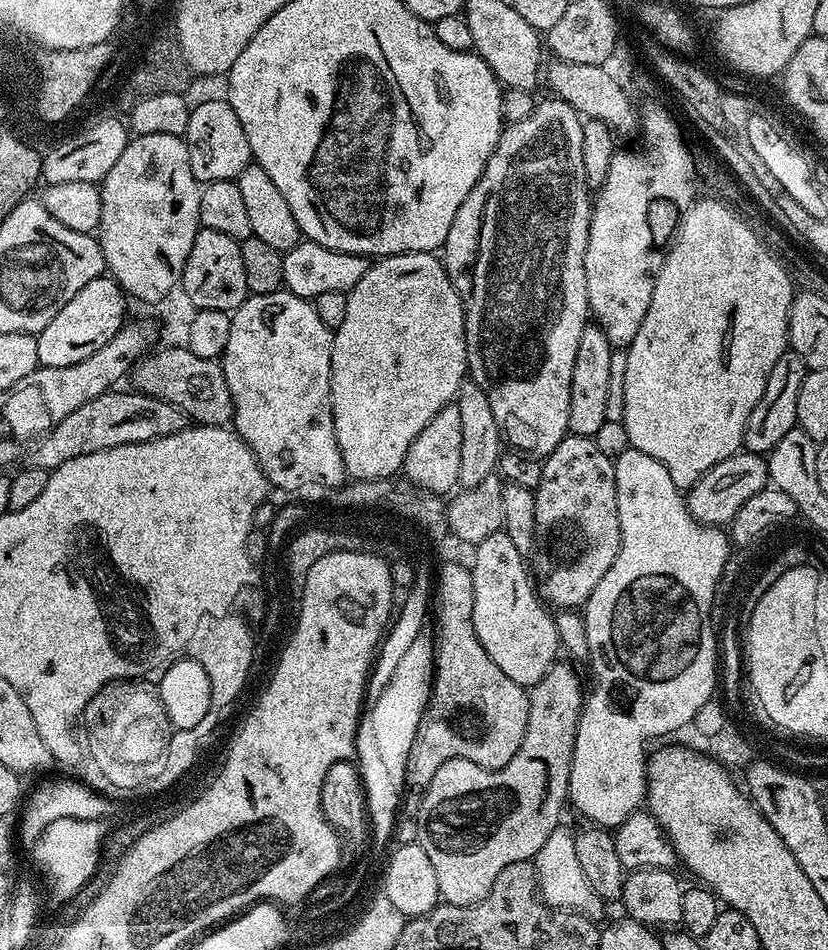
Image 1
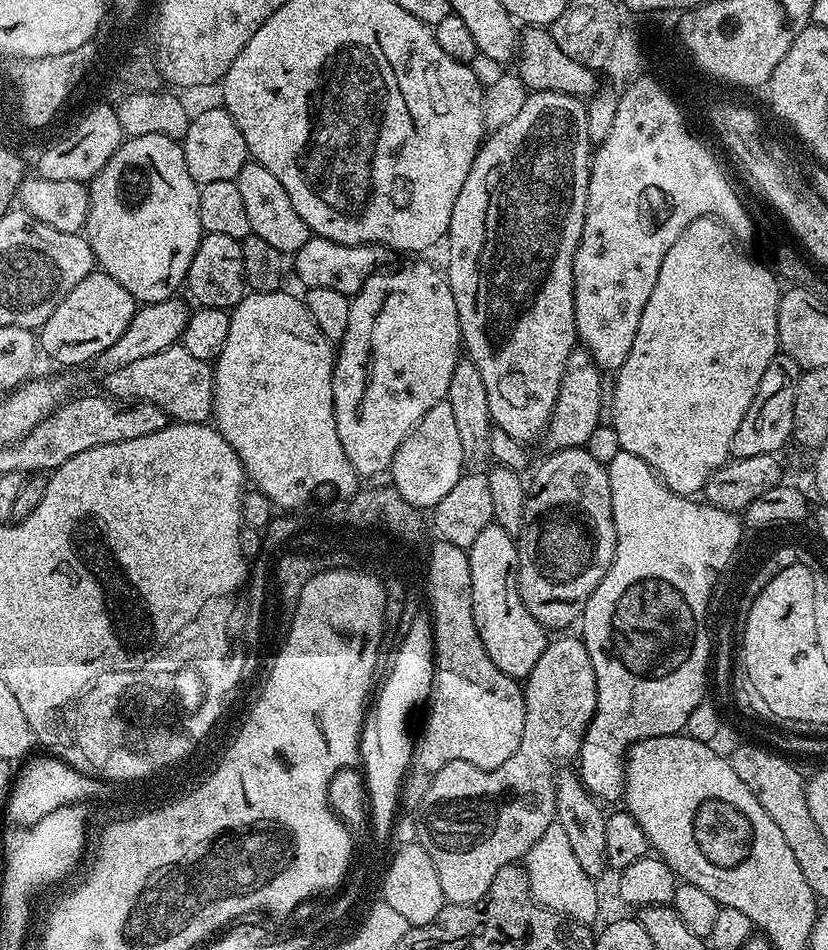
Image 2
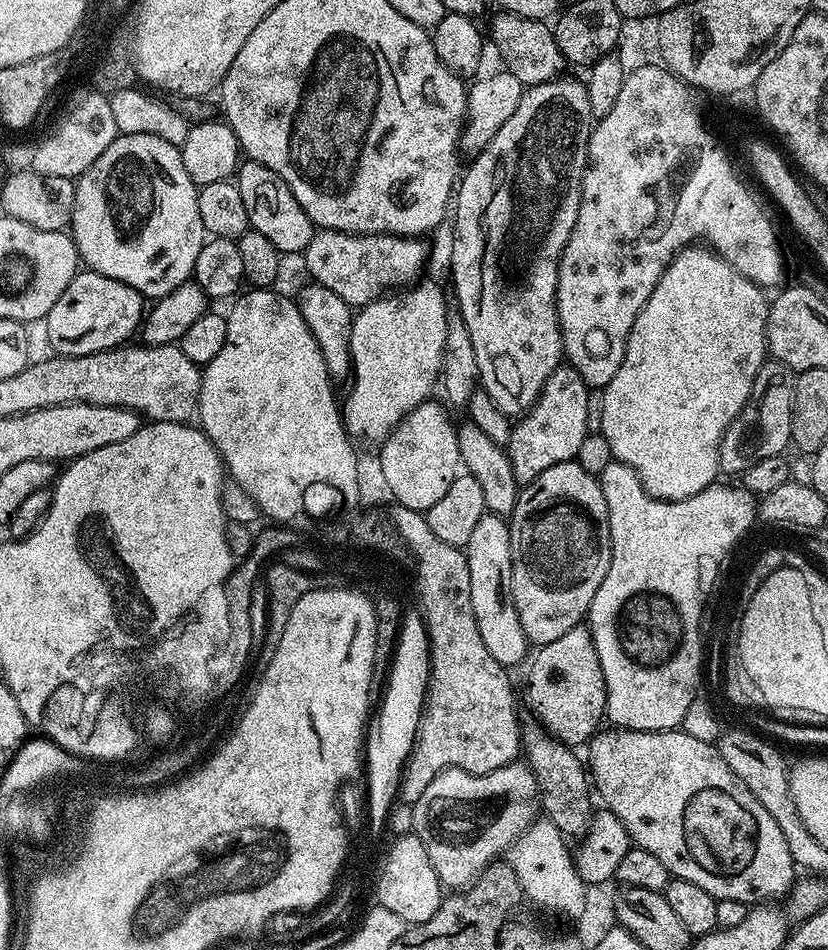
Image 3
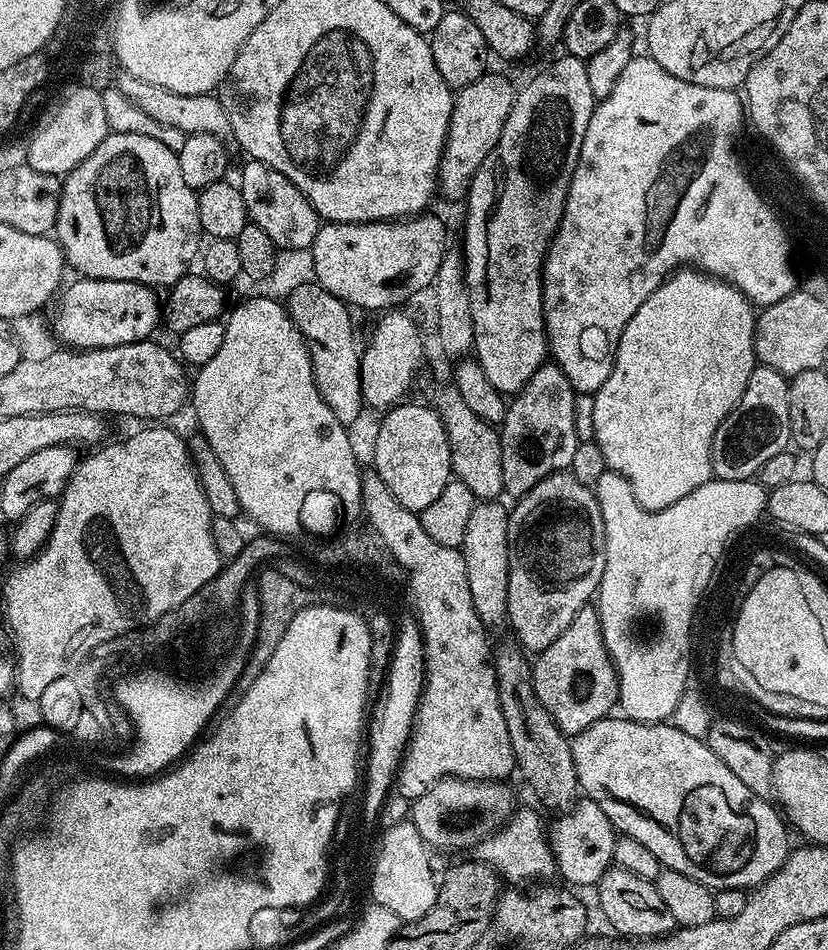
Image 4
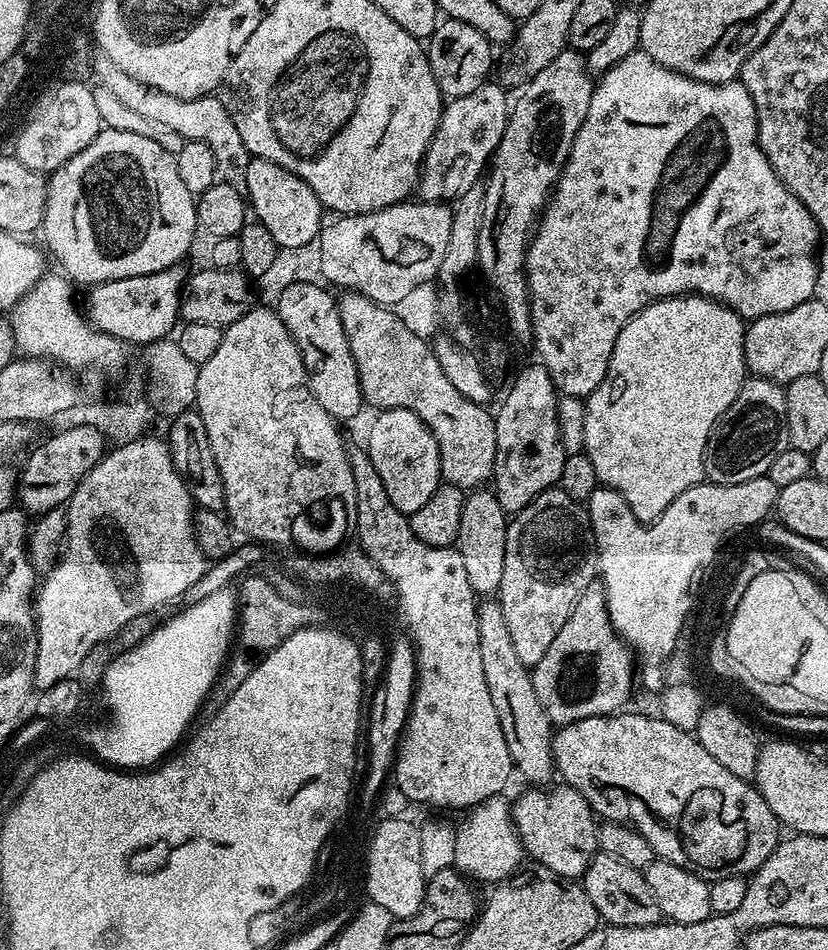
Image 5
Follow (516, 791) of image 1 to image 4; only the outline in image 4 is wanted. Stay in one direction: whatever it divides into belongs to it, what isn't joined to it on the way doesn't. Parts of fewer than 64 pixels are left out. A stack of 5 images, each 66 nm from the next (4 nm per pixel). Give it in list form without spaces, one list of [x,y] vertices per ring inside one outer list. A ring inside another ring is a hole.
[[[589,606],[574,614],[574,622],[535,657],[532,664],[532,685],[538,694],[538,702],[554,718],[565,736],[577,736],[586,726],[603,720],[617,707],[620,687],[616,667],[612,664],[602,638],[600,615]],[[440,780],[426,794],[411,801],[412,825],[422,834],[429,849],[464,852],[475,849],[486,837],[507,824],[513,815],[512,792],[499,780]]]

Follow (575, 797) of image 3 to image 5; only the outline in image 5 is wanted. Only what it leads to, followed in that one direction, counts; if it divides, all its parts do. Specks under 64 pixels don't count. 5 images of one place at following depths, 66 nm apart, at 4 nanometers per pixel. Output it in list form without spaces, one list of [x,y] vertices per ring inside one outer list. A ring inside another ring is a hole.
[[[484,598],[477,603],[478,610],[478,650],[482,654],[482,671],[486,674],[486,686],[490,689],[490,698],[494,702],[494,710],[498,710],[498,722],[502,726],[502,734],[506,734],[506,750],[510,750],[510,758],[515,771],[525,776],[531,785],[548,786],[553,783],[552,776],[557,775],[556,763],[552,757],[552,738],[554,725],[546,714],[542,702],[538,702],[538,690],[534,690],[532,673],[529,665],[519,661],[518,654],[510,639],[510,630],[506,626],[506,618],[502,615],[499,599]]]

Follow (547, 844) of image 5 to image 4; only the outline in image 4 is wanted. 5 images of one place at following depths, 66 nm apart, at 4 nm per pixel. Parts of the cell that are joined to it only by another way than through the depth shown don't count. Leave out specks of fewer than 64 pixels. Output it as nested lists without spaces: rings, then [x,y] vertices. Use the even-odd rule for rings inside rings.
[[[587,798],[577,799],[571,808],[557,816],[560,817],[550,824],[547,833],[559,875],[564,875],[563,883],[576,890],[599,884],[602,874],[614,864],[612,855],[618,833],[610,818],[606,818],[606,813],[602,806],[598,806],[598,802]]]

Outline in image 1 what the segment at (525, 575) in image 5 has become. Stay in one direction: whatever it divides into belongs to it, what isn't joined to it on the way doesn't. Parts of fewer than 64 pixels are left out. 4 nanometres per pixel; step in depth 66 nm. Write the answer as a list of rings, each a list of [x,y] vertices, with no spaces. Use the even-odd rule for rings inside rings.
[[[569,434],[562,442],[558,442],[558,446],[549,456],[543,457],[542,478],[534,491],[534,518],[538,537],[534,580],[538,585],[538,595],[553,609],[579,609],[590,598],[590,594],[594,594],[594,586],[598,586],[606,570],[614,566],[614,558],[618,558],[620,523],[618,490],[614,486],[613,457],[602,454],[593,437]]]

